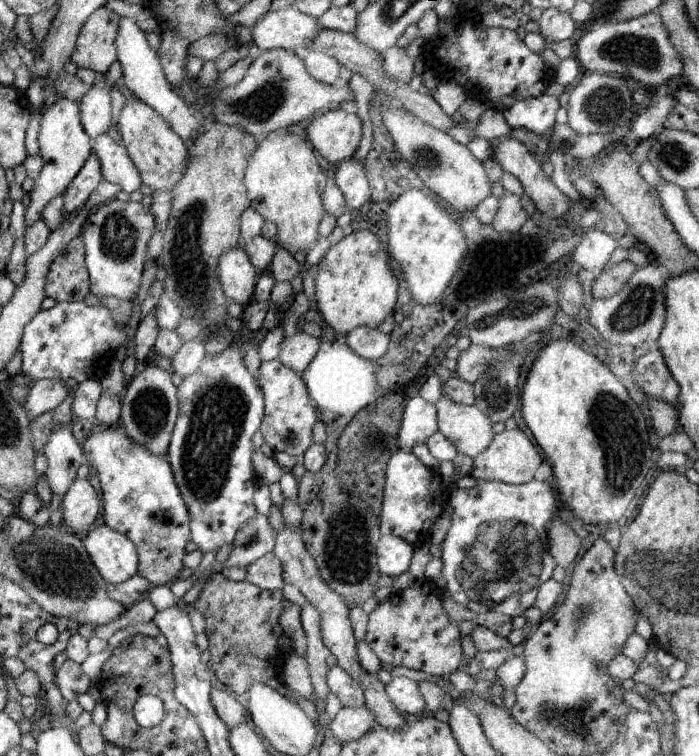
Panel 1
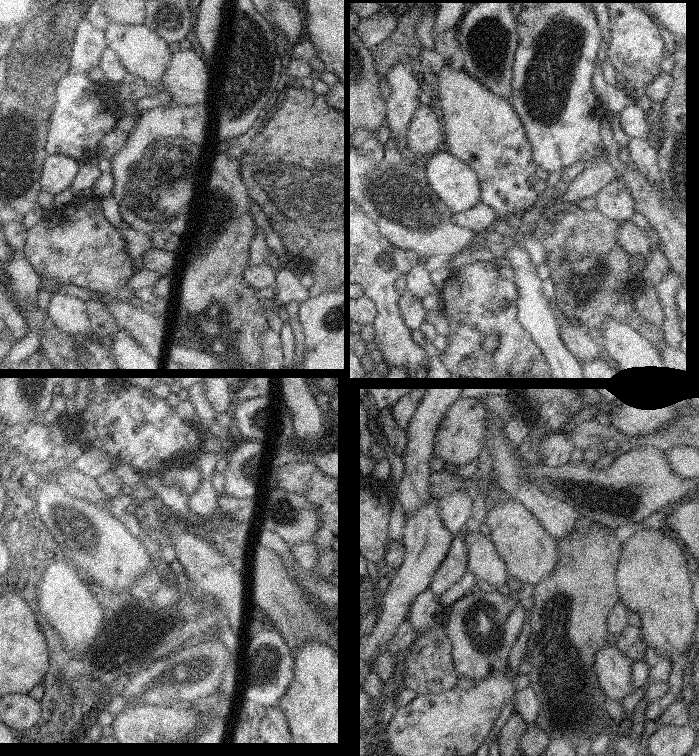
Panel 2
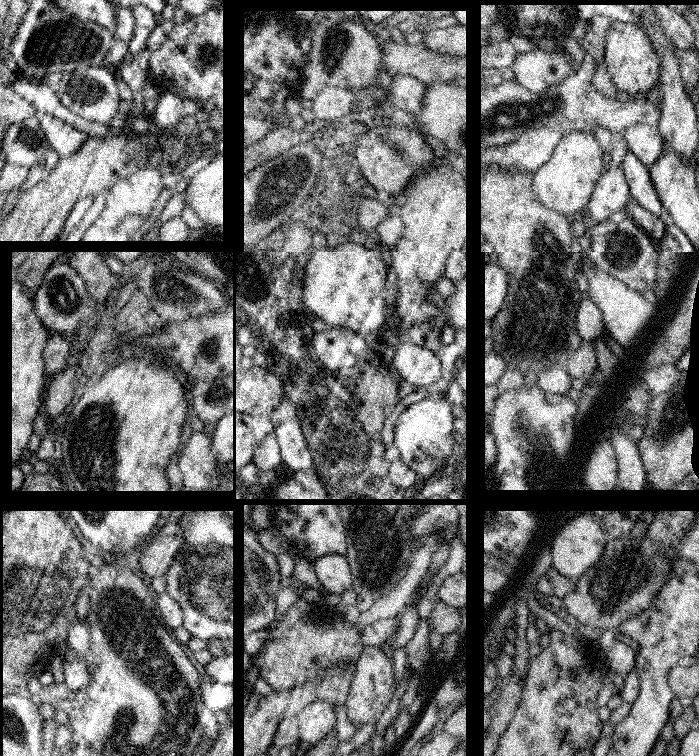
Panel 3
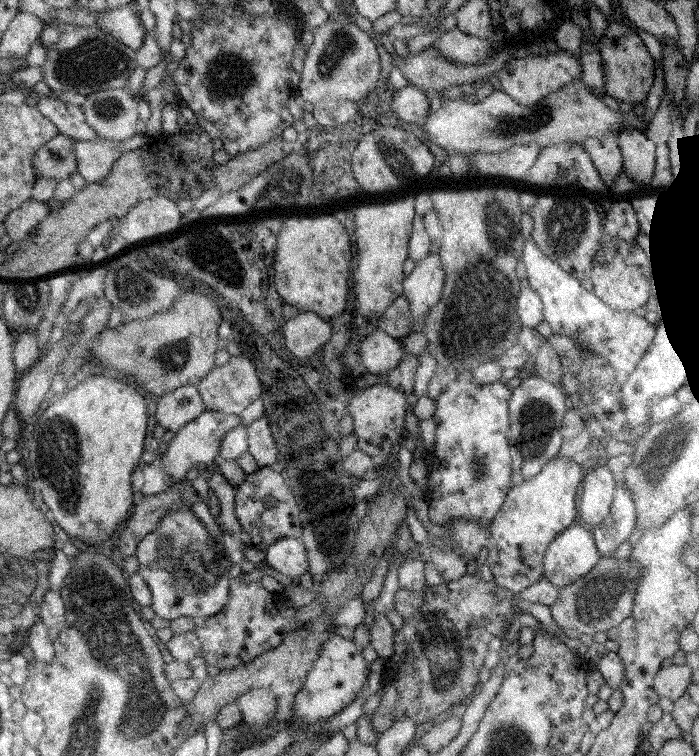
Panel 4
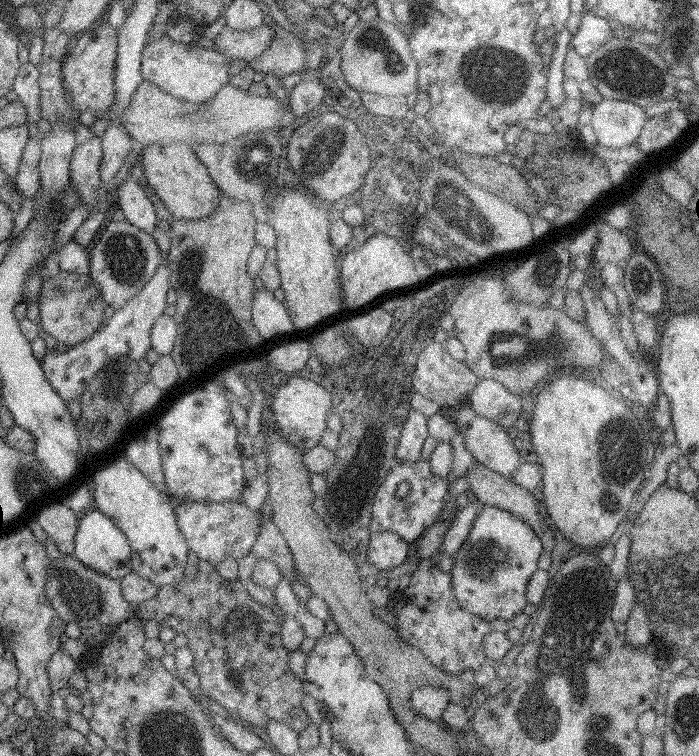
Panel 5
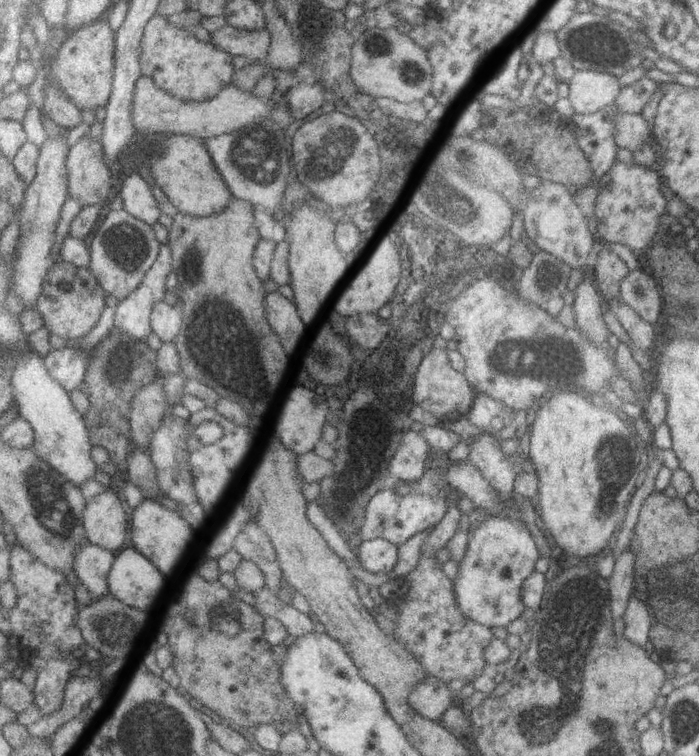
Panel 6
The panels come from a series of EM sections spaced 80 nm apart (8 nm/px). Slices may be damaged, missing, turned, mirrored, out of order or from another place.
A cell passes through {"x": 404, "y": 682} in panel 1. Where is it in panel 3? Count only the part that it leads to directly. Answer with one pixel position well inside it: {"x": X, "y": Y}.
{"x": 314, "y": 722}

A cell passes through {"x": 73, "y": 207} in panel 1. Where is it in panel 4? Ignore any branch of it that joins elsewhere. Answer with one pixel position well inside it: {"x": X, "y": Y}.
{"x": 587, "y": 179}

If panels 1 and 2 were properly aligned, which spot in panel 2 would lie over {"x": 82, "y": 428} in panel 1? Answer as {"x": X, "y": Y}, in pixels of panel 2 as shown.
{"x": 422, "y": 53}

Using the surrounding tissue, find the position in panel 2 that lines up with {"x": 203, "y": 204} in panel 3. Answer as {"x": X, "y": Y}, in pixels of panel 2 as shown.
{"x": 140, "y": 578}

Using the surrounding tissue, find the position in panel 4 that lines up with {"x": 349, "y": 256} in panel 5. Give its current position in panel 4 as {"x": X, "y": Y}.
{"x": 338, "y": 225}

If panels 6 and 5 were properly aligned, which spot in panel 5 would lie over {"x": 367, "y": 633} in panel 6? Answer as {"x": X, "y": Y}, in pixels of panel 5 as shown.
{"x": 376, "y": 634}

